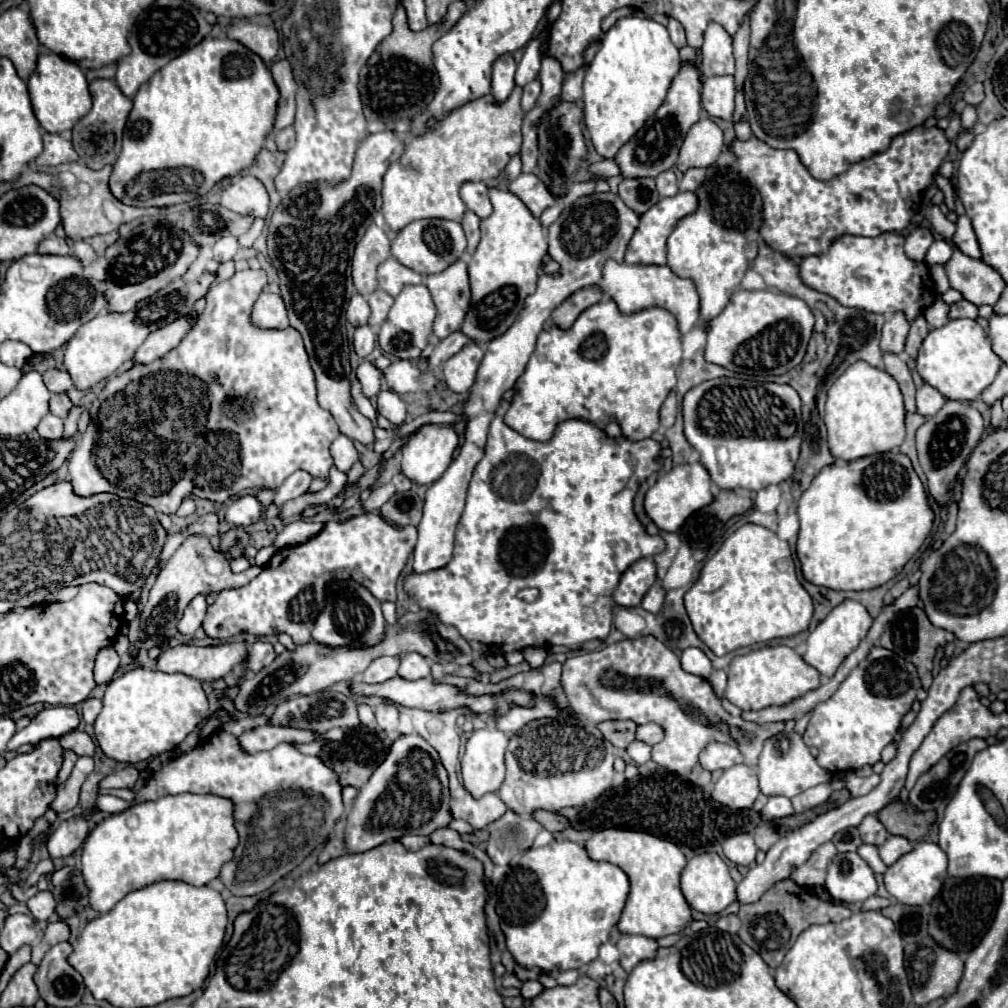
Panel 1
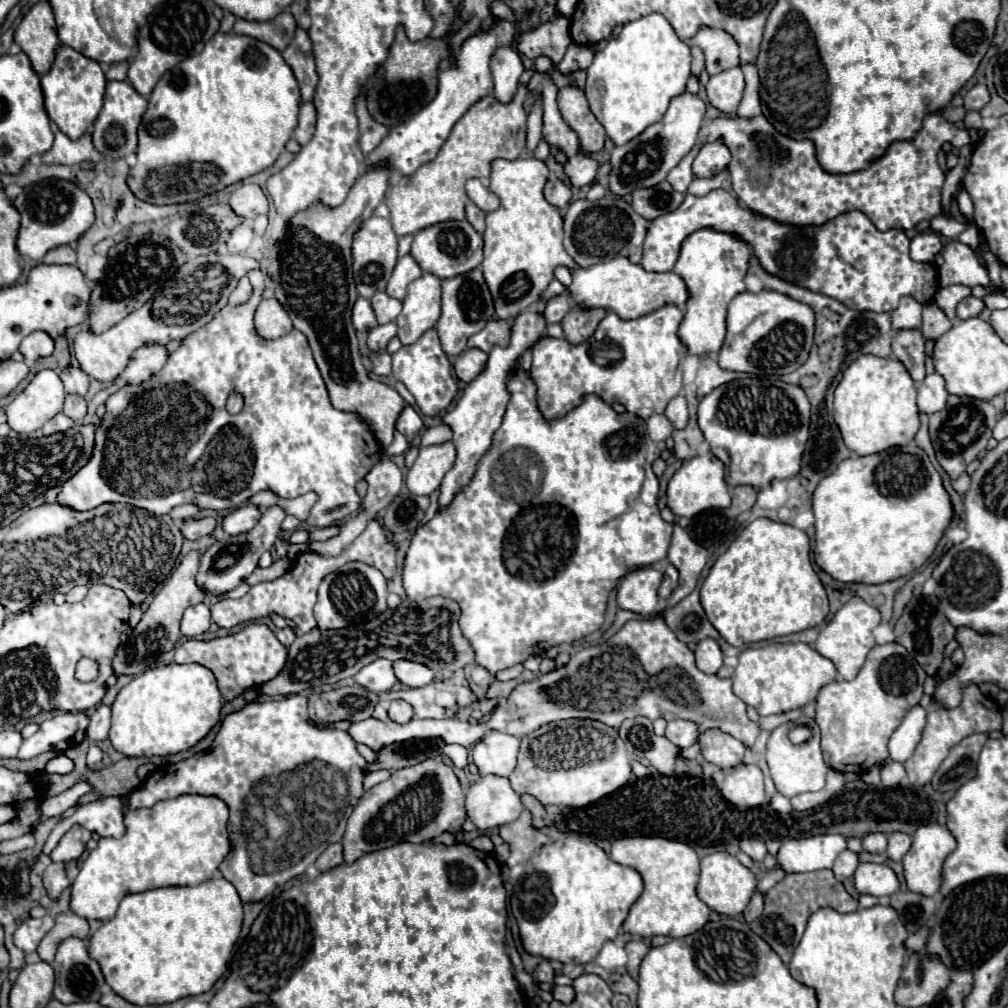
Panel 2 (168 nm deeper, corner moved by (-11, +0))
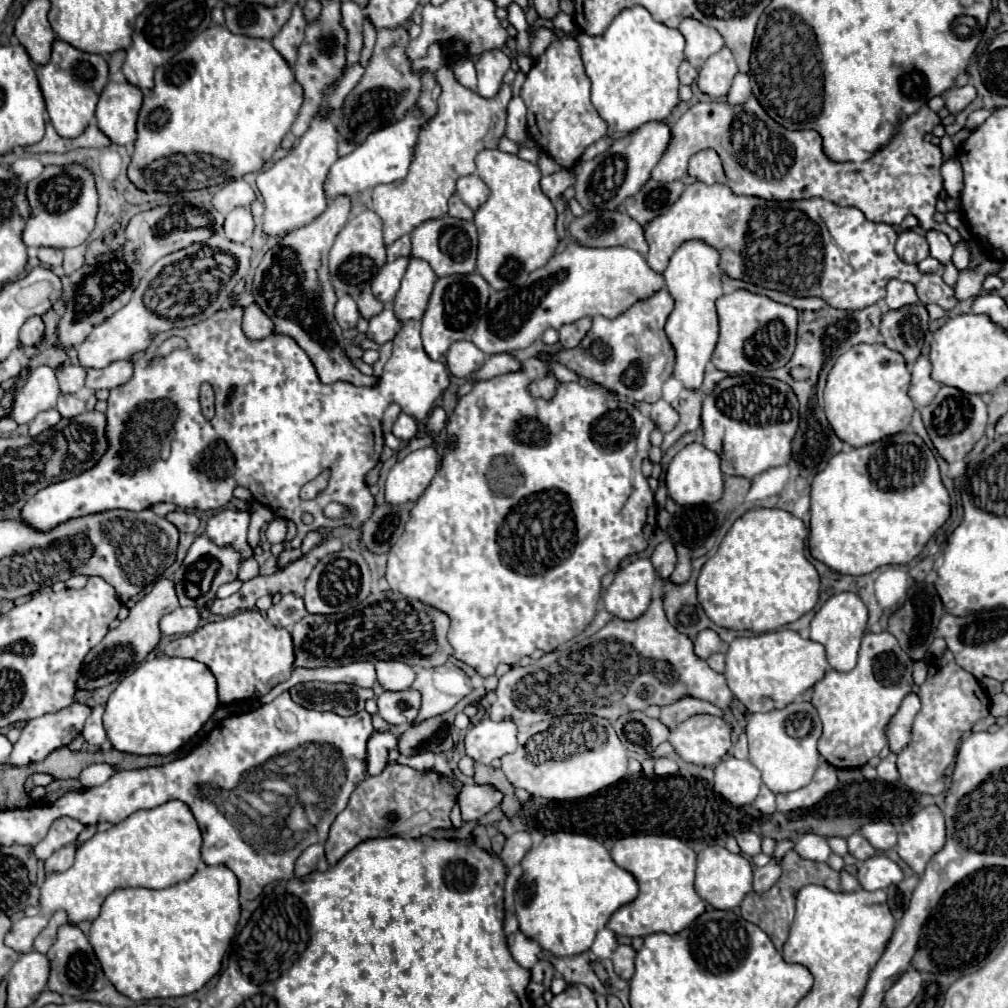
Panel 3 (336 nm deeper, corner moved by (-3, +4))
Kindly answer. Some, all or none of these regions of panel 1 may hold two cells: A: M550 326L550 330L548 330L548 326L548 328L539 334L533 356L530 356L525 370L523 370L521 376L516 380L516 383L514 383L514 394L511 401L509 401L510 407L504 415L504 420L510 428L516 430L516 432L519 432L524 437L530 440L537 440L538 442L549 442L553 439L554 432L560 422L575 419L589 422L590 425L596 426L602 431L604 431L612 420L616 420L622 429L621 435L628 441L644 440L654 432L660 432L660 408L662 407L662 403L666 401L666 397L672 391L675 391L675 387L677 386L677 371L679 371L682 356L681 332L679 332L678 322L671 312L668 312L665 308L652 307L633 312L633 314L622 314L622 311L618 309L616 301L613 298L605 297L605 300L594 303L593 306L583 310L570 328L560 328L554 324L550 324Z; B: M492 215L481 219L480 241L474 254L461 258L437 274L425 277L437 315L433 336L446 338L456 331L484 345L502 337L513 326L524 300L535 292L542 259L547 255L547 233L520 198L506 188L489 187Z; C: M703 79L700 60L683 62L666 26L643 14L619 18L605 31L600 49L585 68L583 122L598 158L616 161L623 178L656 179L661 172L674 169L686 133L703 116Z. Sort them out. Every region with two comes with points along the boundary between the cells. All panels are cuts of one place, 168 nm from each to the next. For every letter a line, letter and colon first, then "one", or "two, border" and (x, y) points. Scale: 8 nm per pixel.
A: one
B: two, border (467, 259), (466, 269), (470, 301), (468, 309), (458, 327), (459, 330)
C: two, border (683, 62), (671, 79), (664, 99), (643, 123), (641, 128), (615, 154), (613, 159)

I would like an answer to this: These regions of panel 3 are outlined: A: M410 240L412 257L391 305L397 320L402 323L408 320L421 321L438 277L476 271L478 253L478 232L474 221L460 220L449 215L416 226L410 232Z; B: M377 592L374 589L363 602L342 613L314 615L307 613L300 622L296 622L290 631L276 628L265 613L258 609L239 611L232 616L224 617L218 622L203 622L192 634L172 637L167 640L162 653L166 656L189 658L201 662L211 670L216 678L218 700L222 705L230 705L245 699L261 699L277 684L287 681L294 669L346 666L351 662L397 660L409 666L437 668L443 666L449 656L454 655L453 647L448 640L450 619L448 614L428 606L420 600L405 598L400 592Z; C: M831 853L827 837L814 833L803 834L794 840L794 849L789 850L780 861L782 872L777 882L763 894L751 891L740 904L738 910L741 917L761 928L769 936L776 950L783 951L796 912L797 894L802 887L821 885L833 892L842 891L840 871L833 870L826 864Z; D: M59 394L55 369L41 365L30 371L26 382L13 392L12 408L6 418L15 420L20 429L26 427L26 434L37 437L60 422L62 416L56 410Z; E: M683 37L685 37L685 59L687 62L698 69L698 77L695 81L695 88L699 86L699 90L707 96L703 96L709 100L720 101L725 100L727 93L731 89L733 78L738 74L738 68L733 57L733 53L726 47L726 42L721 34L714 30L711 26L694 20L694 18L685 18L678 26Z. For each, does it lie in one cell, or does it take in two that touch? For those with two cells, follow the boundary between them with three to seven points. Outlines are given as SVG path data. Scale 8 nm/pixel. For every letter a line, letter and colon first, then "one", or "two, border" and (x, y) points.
A: two, border (412, 257), (424, 259), (438, 276)
B: two, border (290, 631), (293, 648), (291, 667), (293, 669)
C: two, border (795, 849), (804, 859), (825, 862)
D: two, border (55, 409), (50, 408), (41, 411), (25, 426)
E: two, border (725, 47), (722, 46), (713, 53), (699, 69)

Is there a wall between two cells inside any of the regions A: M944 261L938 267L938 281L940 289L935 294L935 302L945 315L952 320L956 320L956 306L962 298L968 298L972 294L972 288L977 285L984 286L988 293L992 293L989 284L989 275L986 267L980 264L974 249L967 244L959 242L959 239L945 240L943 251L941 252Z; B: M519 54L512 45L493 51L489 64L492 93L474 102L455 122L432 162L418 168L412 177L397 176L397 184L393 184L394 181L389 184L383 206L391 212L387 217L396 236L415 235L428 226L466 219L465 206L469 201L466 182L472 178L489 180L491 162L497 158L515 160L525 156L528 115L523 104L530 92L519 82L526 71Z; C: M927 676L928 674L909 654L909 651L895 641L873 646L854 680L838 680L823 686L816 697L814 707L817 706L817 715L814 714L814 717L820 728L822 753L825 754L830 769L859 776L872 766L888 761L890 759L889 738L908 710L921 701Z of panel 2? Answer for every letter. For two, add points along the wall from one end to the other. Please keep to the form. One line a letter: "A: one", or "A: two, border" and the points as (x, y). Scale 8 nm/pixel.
A: two, border (940, 287), (952, 283), (960, 283), (970, 287)
B: two, border (519, 84), (512, 98), (505, 103), (499, 101), (492, 93)
C: one

